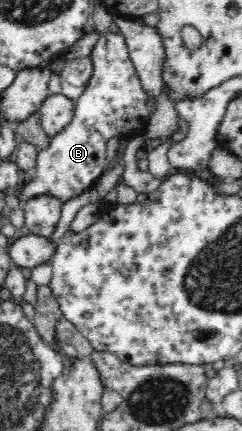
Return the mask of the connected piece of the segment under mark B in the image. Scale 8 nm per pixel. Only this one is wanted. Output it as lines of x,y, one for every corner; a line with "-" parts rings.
101,33
90,59
92,74
83,94
73,100
71,123
51,137
45,148
38,150
35,176
16,191
20,208
30,198
39,195
51,195
66,201
89,190
105,172
107,142
111,138
129,140
129,137
143,136
145,125
156,112
157,98
145,92
121,34

